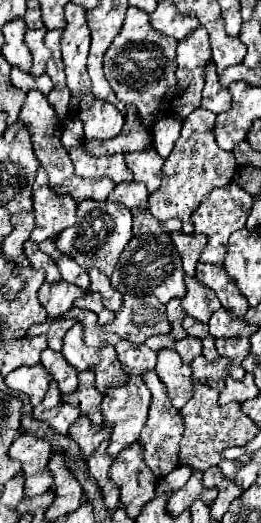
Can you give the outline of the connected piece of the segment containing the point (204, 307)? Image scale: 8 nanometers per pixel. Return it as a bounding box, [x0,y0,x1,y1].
[182,277,222,323]

